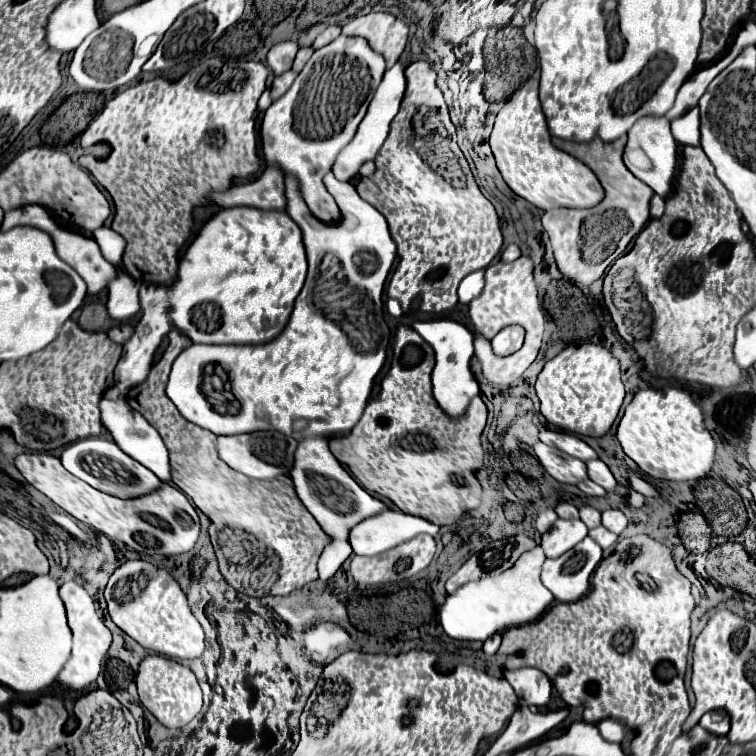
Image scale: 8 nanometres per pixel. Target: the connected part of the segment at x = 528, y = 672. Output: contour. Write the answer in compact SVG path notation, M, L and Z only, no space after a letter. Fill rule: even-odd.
M522 668L522 670L506 672L504 676L516 690L518 698L522 698L526 704L532 704L532 706L548 704L548 698L550 698L548 690L552 690L552 684L544 672L536 668Z

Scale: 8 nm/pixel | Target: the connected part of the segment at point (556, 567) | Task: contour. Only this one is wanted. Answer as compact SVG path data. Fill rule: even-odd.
M586 536L586 540L582 540L582 544L576 544L570 552L566 552L554 560L548 558L544 562L542 582L554 594L554 598L558 602L576 602L582 596L586 596L586 592L590 588L590 574L594 572L594 568L598 566L600 560L602 560L602 548L590 536Z

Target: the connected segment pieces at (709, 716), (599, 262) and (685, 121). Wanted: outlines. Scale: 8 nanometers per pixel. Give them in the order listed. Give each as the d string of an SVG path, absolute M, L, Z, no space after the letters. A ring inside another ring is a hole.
M712 710L700 718L700 726L712 734L718 734L718 736L724 734L726 736L730 730L730 716L724 710Z
M626 136L608 144L598 138L586 144L552 138L552 144L568 152L570 156L582 160L598 176L604 188L604 200L590 210L554 208L554 210L546 210L540 218L550 238L550 244L554 248L554 258L560 272L580 286L590 286L606 272L606 268L616 258L622 256L630 240L644 228L644 224L650 218L648 204L654 192L650 186L642 184L634 174L630 174L630 170L624 166L622 152L626 146ZM578 240L580 240L580 248L578 248Z
M694 106L692 110L684 112L682 116L674 118L670 122L672 134L676 138L676 142L684 144L684 146L700 146L700 116L698 116L698 106Z

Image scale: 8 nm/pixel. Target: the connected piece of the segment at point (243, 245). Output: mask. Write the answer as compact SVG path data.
M236 206L220 210L210 218L196 234L178 262L178 278L170 286L142 284L139 290L142 318L136 324L134 336L124 344L122 358L114 368L114 382L124 394L134 384L146 378L150 364L154 364L154 352L160 346L162 336L172 328L184 332L192 342L200 344L262 344L276 338L294 308L294 300L306 280L306 252L302 244L302 232L298 224L284 210L260 210L248 206Z

